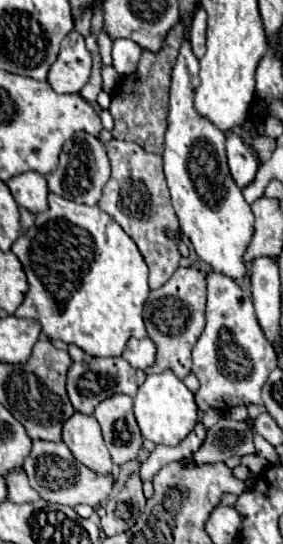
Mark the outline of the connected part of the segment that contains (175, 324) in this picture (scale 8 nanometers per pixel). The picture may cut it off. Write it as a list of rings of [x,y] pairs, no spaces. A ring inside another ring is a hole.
[[[179,267],[165,285],[149,293],[143,319],[149,337],[157,345],[157,361],[151,367],[151,373],[171,369],[183,379],[191,371],[191,349],[205,327],[205,297],[205,275],[197,267]]]

